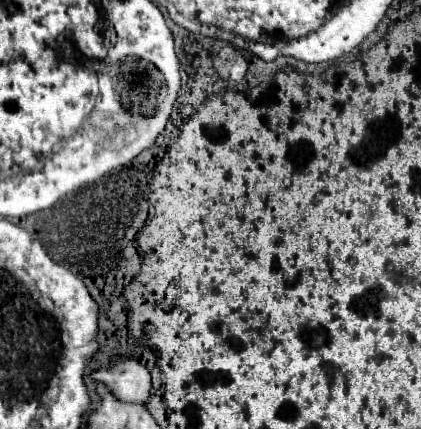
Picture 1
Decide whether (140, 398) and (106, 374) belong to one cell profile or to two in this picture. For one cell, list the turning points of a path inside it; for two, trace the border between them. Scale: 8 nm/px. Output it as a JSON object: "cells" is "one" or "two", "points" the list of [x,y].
{"cells":"one","points":[[124,385]]}

